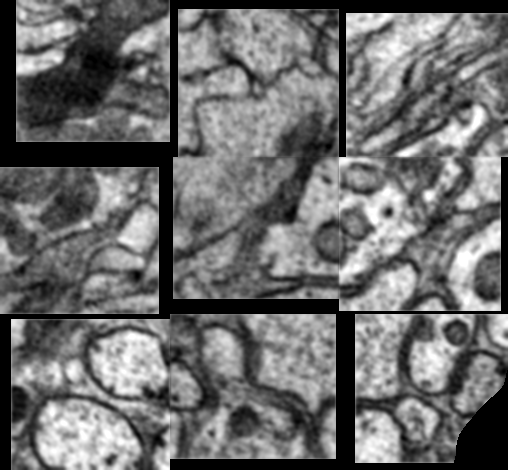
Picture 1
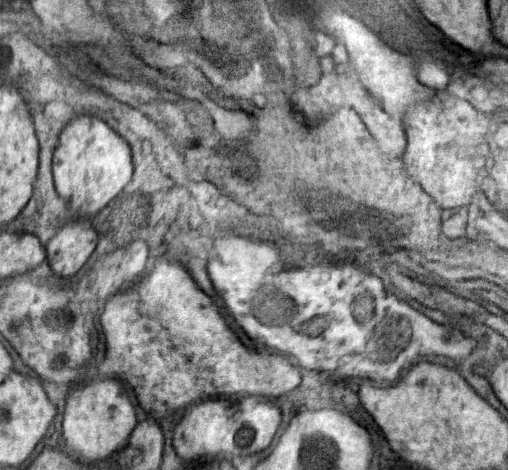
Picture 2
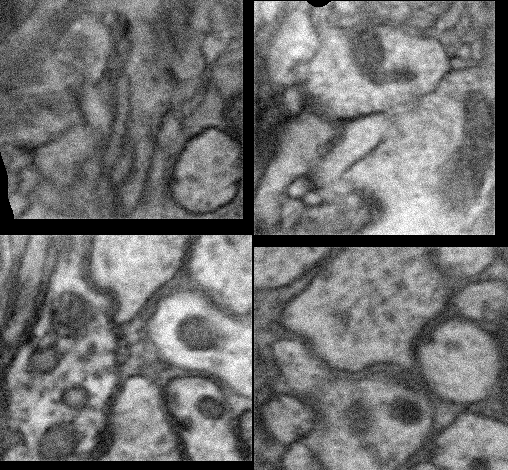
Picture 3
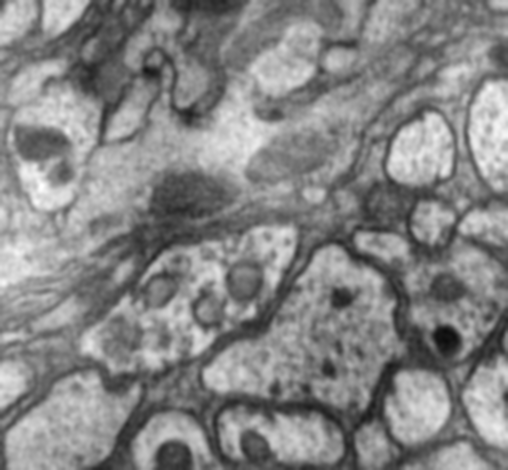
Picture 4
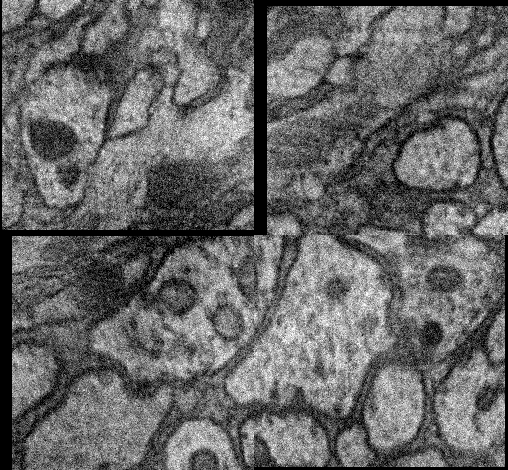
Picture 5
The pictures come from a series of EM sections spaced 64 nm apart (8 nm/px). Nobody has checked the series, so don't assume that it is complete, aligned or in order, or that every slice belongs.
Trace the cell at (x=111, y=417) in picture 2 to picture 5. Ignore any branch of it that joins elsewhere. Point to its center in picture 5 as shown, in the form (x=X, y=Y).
(x=394, y=407)

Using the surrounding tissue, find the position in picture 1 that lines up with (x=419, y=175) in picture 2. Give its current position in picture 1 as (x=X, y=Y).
(x=272, y=67)

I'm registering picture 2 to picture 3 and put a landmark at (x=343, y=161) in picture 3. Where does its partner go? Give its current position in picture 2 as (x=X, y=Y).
(x=360, y=104)

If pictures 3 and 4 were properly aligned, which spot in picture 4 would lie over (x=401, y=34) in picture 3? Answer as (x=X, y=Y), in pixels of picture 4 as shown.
(x=25, y=178)

